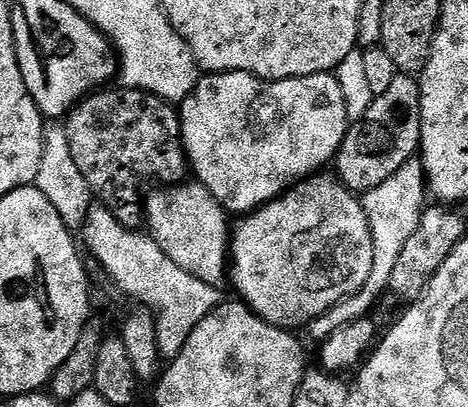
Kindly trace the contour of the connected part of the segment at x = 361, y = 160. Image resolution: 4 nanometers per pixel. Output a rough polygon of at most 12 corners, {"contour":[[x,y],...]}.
{"contour":[[392,78],[347,127],[336,175],[370,192],[415,159],[422,85]]}

